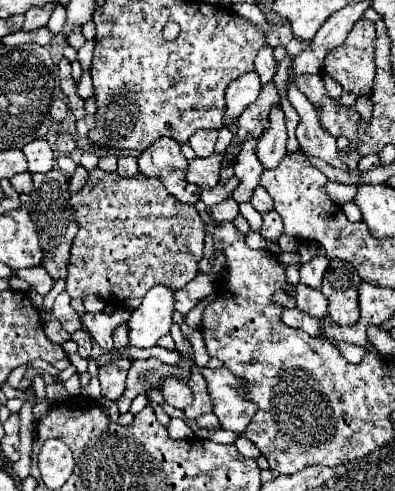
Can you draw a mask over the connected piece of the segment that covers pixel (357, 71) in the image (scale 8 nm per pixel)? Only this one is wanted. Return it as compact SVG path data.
M360 20L348 32L342 46L330 50L324 60L324 72L336 78L344 90L358 94L370 92L373 87L374 38L376 28L370 20Z

